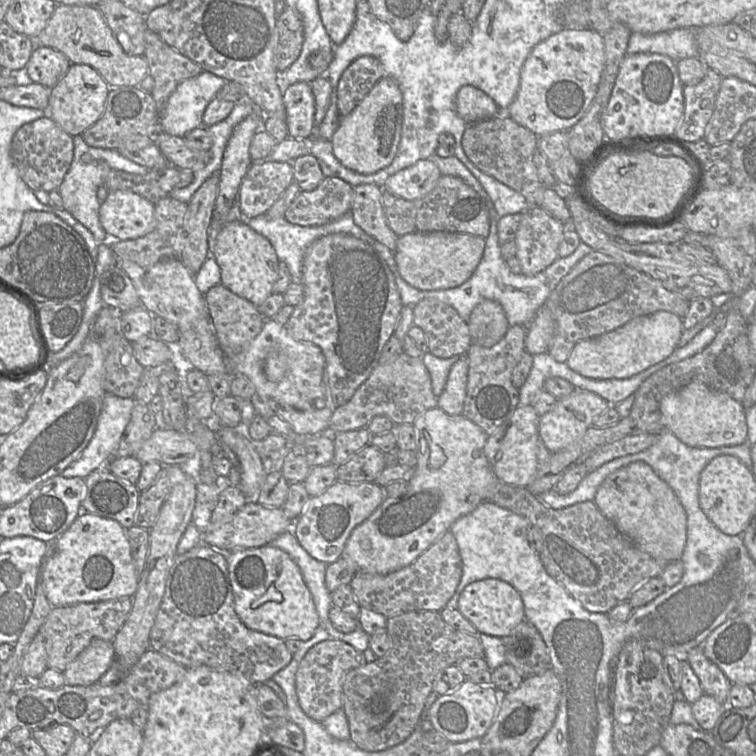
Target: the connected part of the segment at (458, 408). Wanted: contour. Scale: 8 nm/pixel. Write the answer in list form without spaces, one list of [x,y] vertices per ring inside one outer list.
[[[465,354],[452,365],[443,392],[437,397],[437,407],[449,415],[460,415],[463,412],[468,370],[469,362]]]

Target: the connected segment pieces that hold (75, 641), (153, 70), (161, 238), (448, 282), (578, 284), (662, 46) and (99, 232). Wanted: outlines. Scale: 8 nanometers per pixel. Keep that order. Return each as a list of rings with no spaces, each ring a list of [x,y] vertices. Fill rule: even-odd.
[[[132,598],[83,602],[53,607],[37,634],[40,634],[47,652],[47,668],[64,671],[94,638],[113,642],[132,608]]]
[[[149,28],[145,31],[145,52],[149,73],[154,78],[151,95],[161,115],[170,95],[182,81],[199,75],[203,69],[163,41]]]
[[[170,195],[162,198],[155,204],[155,228],[143,237],[112,243],[112,250],[118,258],[132,261],[141,267],[150,267],[166,258],[179,258],[184,246],[184,220],[187,209],[188,203],[176,200]]]
[[[414,232],[398,237],[394,251],[400,276],[419,290],[441,290],[467,281],[481,261],[486,239],[458,232]]]
[[[593,250],[578,261],[570,272],[559,281],[545,302],[555,322],[554,336],[547,353],[556,361],[566,363],[573,347],[581,340],[613,331],[633,318],[657,311],[668,311],[683,319],[688,312],[689,302],[681,295],[667,290],[659,280],[648,274],[638,271],[614,257]]]
[[[677,28],[656,34],[633,32],[630,35],[627,55],[637,53],[656,53],[669,56],[674,61],[683,58],[698,57],[694,28]]]
[[[82,135],[74,136],[73,143],[73,160],[68,172],[58,188],[58,192],[63,200],[63,208],[93,234],[98,245],[101,243],[109,244],[109,241],[107,240],[108,234],[102,227],[99,220],[100,202],[97,196],[99,186],[103,185],[105,178],[111,169],[137,175],[145,175],[148,173],[149,169],[124,157],[116,149],[97,148],[87,145]],[[85,153],[89,153],[91,155],[92,159],[90,163],[82,162],[81,156]]]

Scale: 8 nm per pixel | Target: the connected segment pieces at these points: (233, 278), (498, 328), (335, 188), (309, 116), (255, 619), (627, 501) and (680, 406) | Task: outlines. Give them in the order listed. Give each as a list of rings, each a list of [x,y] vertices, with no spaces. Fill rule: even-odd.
[[[233,221],[218,234],[212,254],[221,269],[221,283],[241,298],[260,306],[278,278],[279,260],[267,238],[241,221]]]
[[[490,299],[483,300],[472,310],[468,326],[472,343],[486,348],[498,343],[510,327],[502,305]]]
[[[337,176],[324,177],[312,191],[300,191],[284,218],[300,226],[321,226],[351,211],[354,188]]]
[[[295,82],[284,88],[288,137],[309,140],[315,135],[315,98],[309,82]]]
[[[269,544],[237,549],[227,553],[227,564],[235,612],[247,628],[283,640],[297,638],[305,642],[312,638],[319,626],[319,616],[299,567],[286,552]],[[271,588],[282,594],[282,600],[269,601],[252,608],[252,603]]]
[[[637,461],[611,473],[598,488],[593,501],[640,551],[669,562],[660,575],[666,588],[673,587],[681,580],[684,567],[679,560],[687,538],[686,512],[672,488],[650,465]]]
[[[691,382],[665,395],[660,401],[660,412],[665,430],[690,447],[718,448],[747,442],[748,429],[742,403],[702,382]]]

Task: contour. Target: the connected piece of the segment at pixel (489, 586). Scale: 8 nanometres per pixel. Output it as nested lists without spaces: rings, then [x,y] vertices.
[[[486,578],[468,584],[460,594],[457,609],[479,633],[500,638],[509,635],[526,620],[519,592],[509,583],[496,578]]]

